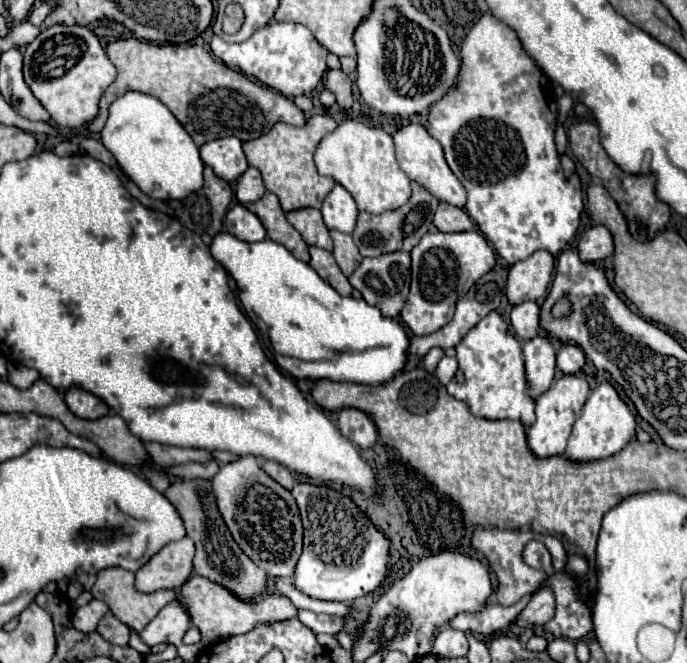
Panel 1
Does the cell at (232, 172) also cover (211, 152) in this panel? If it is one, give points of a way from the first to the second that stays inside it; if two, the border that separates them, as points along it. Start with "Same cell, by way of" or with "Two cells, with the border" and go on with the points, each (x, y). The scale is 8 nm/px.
Same cell, by way of (220, 165)

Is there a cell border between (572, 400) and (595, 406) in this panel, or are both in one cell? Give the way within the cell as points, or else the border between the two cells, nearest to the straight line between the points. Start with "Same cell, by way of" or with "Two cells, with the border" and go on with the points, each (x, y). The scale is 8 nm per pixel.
Two cells, with the border (564, 454), (573, 424), (581, 415), (581, 410), (590, 396), (593, 386)

